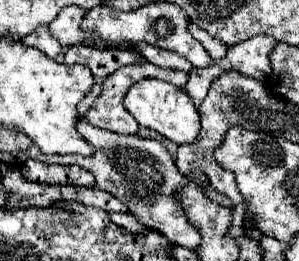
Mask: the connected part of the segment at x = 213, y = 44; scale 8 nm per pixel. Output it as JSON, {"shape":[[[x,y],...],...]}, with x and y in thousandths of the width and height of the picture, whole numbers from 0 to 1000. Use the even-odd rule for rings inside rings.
{"shape":[[[635,92],[635,130],[682,176],[682,192],[702,207],[709,230],[729,230],[729,222],[749,222],[749,215],[756,215],[763,176],[756,176],[742,153],[702,138],[689,115],[662,107],[656,92]]]}

